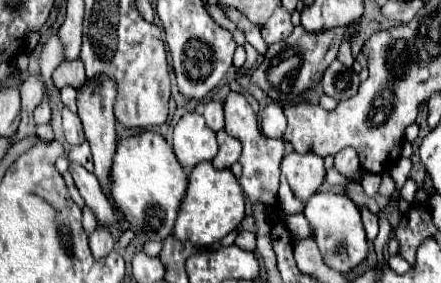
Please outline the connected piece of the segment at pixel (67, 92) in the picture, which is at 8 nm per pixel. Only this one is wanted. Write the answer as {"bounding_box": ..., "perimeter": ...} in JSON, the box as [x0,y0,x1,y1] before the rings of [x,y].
{"bounding_box":[61,87,77,113],"perimeter":[[[64,87],[61,89],[61,101],[64,105],[68,106],[72,112],[77,113],[76,106],[76,90],[72,87]]]}

